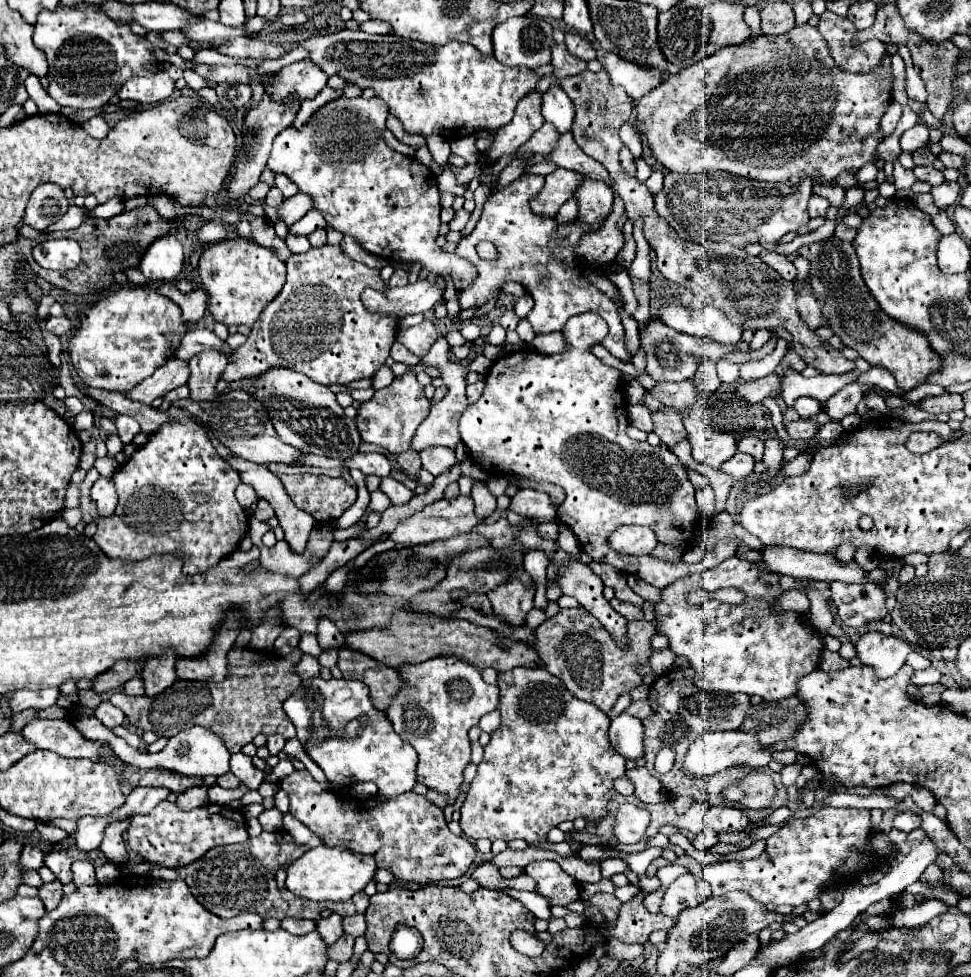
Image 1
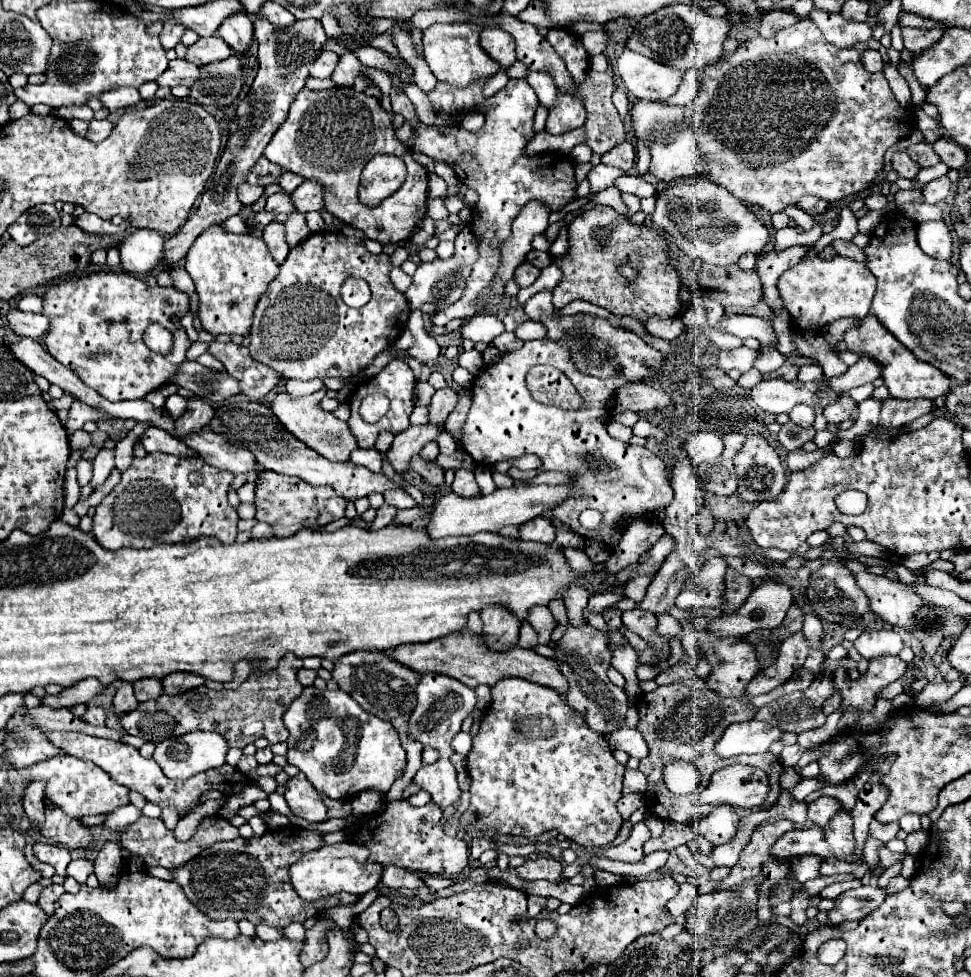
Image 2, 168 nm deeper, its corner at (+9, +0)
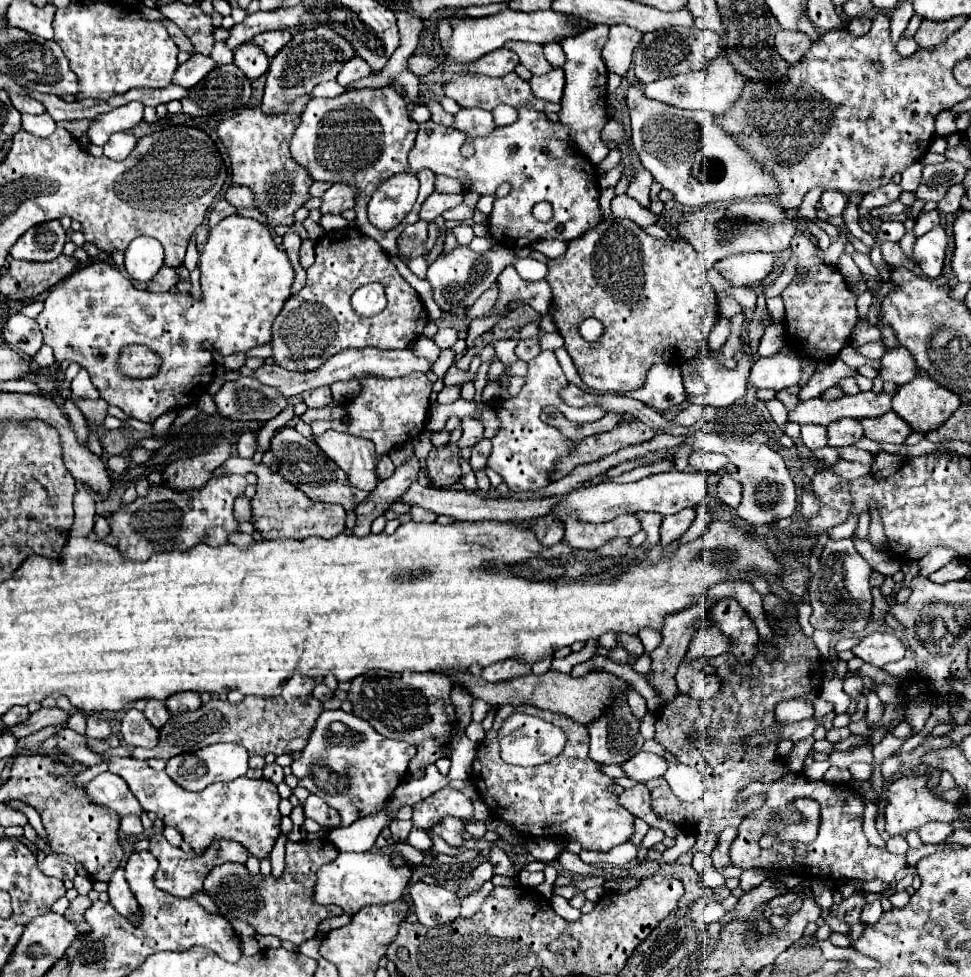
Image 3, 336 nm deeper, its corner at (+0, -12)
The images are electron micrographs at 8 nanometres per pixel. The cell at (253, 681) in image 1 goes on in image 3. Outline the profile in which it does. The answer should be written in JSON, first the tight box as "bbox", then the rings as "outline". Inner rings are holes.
{"bbox":[133,674,323,760],"outline":[[[295,674],[287,684],[283,686],[283,692],[275,698],[263,698],[263,696],[245,696],[239,704],[231,704],[229,700],[211,698],[209,702],[201,704],[199,710],[185,712],[185,714],[173,714],[169,724],[161,730],[161,738],[157,748],[135,748],[133,756],[139,760],[149,758],[163,758],[169,760],[183,752],[195,752],[199,748],[217,744],[217,742],[233,742],[241,744],[249,756],[265,756],[273,752],[275,756],[281,754],[293,754],[297,750],[303,750],[311,730],[323,712],[321,702],[313,698],[313,688],[317,686],[317,678]]]}

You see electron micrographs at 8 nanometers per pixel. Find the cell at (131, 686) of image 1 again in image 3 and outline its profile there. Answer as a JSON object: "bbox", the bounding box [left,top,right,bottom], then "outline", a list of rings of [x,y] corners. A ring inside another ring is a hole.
{"bbox":[121,710,159,748],"outline":[[[129,710],[121,720],[123,740],[131,746],[155,748],[159,742],[159,730],[149,724],[149,720],[139,710]]]}

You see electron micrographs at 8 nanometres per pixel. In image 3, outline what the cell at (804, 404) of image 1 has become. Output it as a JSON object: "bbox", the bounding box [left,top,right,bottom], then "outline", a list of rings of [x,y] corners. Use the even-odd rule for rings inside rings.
{"bbox":[801,424,827,450],"outline":[[[817,424],[801,426],[801,440],[811,450],[825,448],[827,446],[827,430],[825,430],[825,426],[817,426]]]}

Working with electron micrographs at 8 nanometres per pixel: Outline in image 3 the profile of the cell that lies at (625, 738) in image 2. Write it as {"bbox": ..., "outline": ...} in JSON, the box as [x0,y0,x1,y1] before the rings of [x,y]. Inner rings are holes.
{"bbox":[621,752,667,782],"outline":[[[639,752],[637,756],[633,756],[633,760],[625,762],[621,768],[627,778],[635,782],[647,782],[653,778],[661,778],[667,772],[667,760],[657,754]]]}

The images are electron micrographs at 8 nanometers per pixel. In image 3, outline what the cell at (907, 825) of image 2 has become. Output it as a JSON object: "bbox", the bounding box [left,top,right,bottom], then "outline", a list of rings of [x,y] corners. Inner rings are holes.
{"bbox":[919,822,953,844],"outline":[[[929,822],[929,824],[925,824],[925,826],[919,828],[919,838],[925,844],[941,844],[951,834],[953,834],[951,824],[943,824],[943,822]]]}

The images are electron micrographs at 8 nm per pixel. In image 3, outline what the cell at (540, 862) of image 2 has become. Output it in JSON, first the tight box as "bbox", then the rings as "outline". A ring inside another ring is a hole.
{"bbox":[519,870,543,888],"outline":[[[521,870],[519,872],[519,882],[527,888],[537,888],[541,882],[543,882],[543,872],[527,872],[527,870]]]}

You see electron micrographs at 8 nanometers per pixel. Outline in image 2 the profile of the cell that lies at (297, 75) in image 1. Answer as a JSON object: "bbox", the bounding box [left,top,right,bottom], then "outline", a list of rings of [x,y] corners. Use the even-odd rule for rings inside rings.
{"bbox":[310,52,338,78],"outline":[[[322,52],[310,66],[310,76],[312,78],[330,78],[334,66],[338,62],[338,54],[334,52]]]}

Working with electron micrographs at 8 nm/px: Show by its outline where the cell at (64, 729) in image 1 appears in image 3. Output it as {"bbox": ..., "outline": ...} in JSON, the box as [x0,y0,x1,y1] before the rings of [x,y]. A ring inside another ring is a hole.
{"bbox":[109,756,281,860],"outline":[[[133,756],[111,758],[109,772],[123,776],[135,798],[141,802],[143,810],[155,812],[165,826],[177,828],[195,854],[203,854],[213,844],[213,840],[235,840],[243,844],[249,854],[263,860],[269,856],[275,840],[281,834],[279,792],[277,786],[265,778],[251,780],[247,776],[239,776],[233,782],[209,784],[209,788],[195,794],[177,786],[165,772],[155,772],[147,762],[141,762]]]}

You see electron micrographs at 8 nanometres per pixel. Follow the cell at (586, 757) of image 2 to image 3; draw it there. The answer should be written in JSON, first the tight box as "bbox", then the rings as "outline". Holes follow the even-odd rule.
{"bbox":[473,706,633,852],"outline":[[[501,706],[495,714],[493,728],[487,732],[485,740],[479,744],[477,756],[473,760],[473,782],[489,806],[491,814],[505,820],[527,838],[575,838],[585,850],[609,852],[611,848],[623,844],[633,834],[633,814],[617,804],[617,794],[609,792],[613,778],[605,776],[589,758],[589,734],[587,728],[573,722],[567,716],[545,712],[533,706]],[[515,712],[537,716],[545,722],[555,724],[567,736],[565,748],[559,758],[553,758],[541,766],[509,766],[499,756],[497,730],[503,720]]]}

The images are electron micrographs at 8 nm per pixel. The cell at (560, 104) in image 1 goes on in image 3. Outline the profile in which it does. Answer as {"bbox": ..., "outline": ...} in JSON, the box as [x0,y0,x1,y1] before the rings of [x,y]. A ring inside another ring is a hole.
{"bbox":[529,68,565,102],"outline":[[[553,68],[543,76],[533,76],[529,80],[529,84],[537,98],[549,100],[549,102],[559,102],[563,96],[563,86],[565,86],[563,68]]]}

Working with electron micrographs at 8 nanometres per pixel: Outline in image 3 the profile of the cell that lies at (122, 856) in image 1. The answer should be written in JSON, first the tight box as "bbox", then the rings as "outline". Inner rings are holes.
{"bbox":[109,868,141,924],"outline":[[[119,868],[115,874],[113,874],[113,880],[109,882],[109,898],[111,898],[111,906],[121,914],[125,916],[127,920],[131,920],[133,924],[137,922],[137,918],[141,916],[141,910],[139,910],[139,904],[125,880],[125,872],[123,868]]]}

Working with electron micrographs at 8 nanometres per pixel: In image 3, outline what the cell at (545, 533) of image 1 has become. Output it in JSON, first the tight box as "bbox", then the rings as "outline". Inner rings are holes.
{"bbox":[531,516,565,546],"outline":[[[547,516],[547,518],[535,518],[535,520],[531,522],[531,526],[535,528],[537,538],[541,538],[541,542],[543,542],[545,546],[557,544],[559,540],[563,540],[565,526],[563,526],[561,522],[553,522],[551,516]]]}

